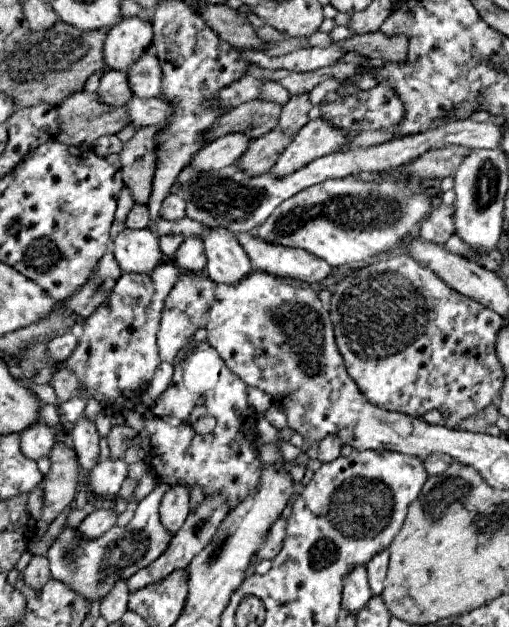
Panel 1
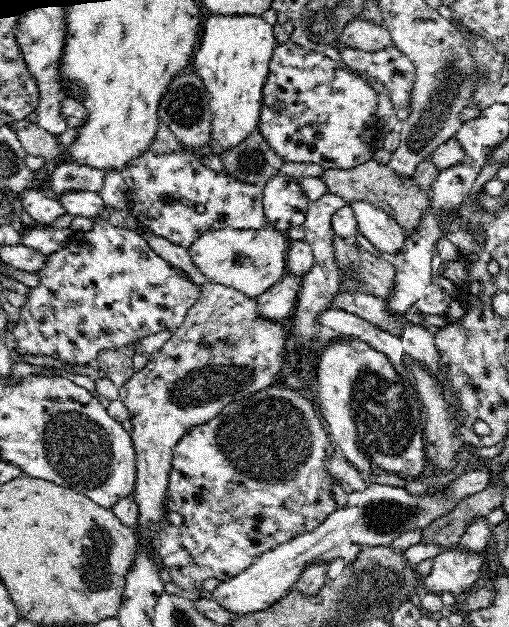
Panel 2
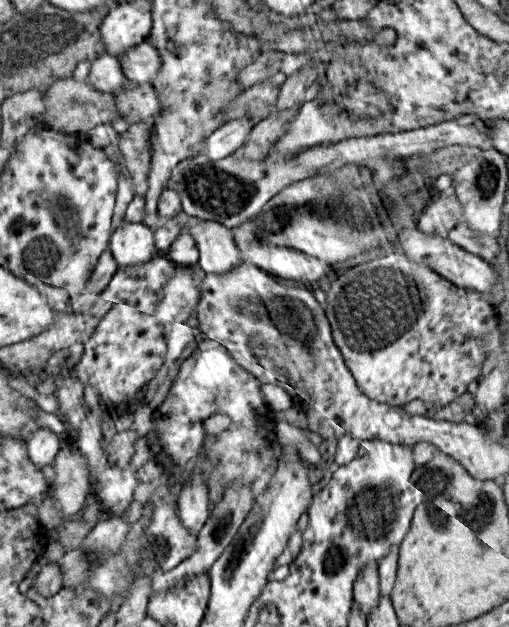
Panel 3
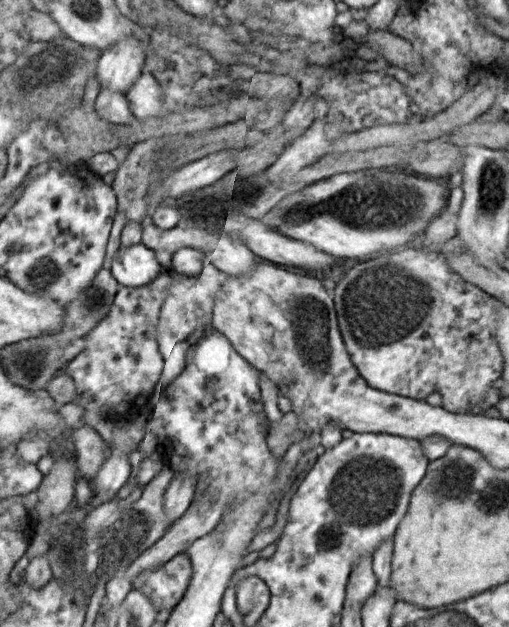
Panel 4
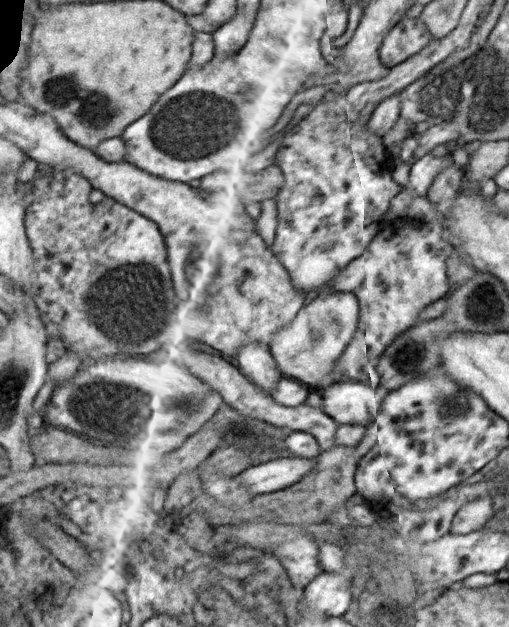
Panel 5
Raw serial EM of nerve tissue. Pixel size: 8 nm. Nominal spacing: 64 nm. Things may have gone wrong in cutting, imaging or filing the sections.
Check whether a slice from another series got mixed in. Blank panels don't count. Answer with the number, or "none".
none

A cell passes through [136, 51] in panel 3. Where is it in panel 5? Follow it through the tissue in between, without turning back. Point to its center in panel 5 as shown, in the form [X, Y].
[298, 558]

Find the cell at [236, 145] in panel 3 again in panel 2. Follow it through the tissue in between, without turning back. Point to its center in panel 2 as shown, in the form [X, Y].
[377, 228]

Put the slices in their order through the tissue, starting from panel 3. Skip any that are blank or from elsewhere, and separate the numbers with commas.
3, 1, 4, 5, 2

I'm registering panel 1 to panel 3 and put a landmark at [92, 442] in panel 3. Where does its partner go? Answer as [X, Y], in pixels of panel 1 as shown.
[86, 436]

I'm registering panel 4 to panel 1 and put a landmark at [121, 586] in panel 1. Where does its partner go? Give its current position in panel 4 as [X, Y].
[125, 566]

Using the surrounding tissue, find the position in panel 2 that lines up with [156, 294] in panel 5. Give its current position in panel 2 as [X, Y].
[243, 418]

